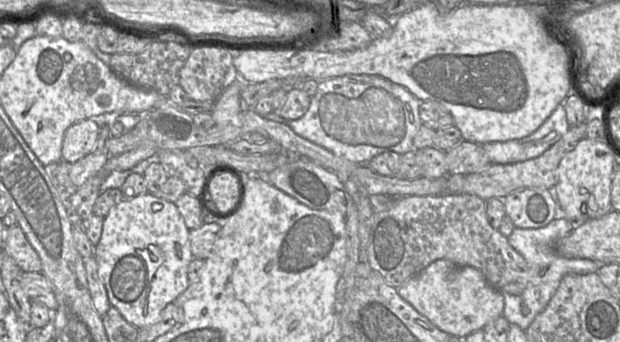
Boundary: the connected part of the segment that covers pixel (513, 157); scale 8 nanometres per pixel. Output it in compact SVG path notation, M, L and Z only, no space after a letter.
M559 104L551 115L530 135L504 142L481 145L490 163L511 164L523 162L542 155L570 128L565 107Z

